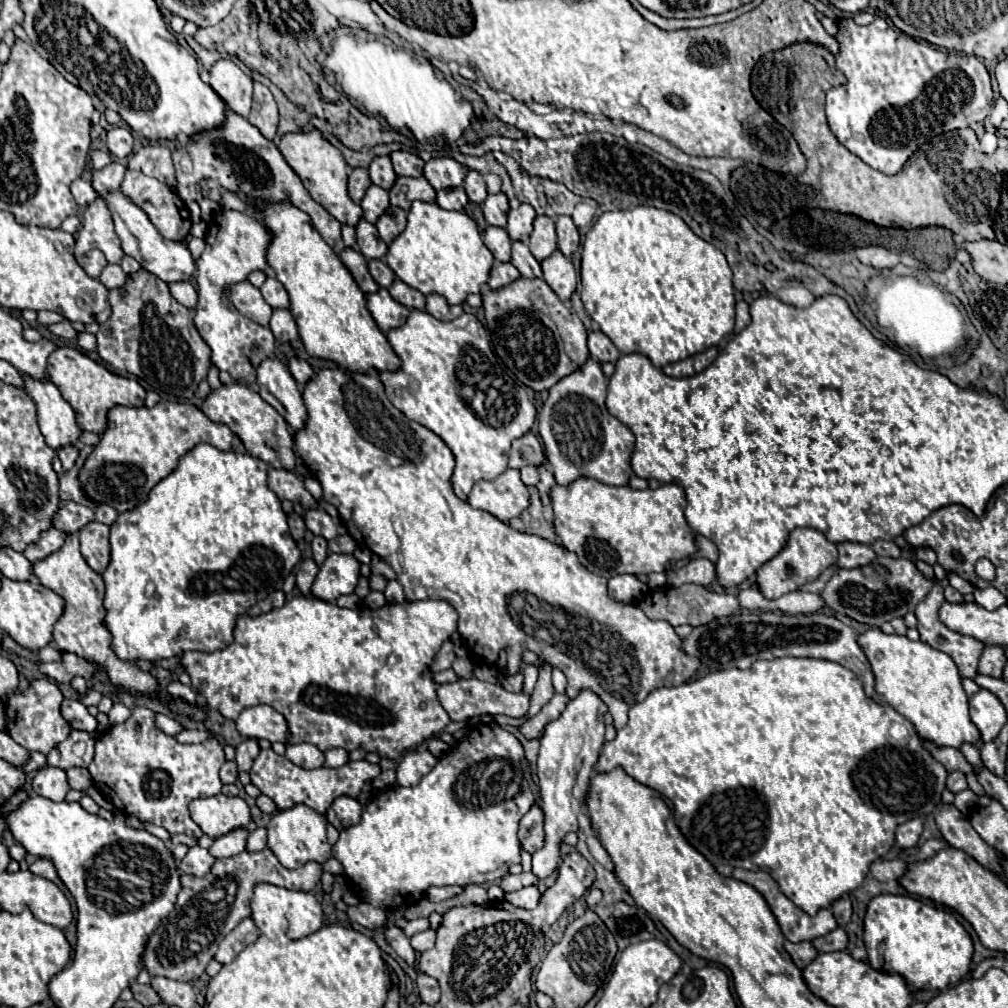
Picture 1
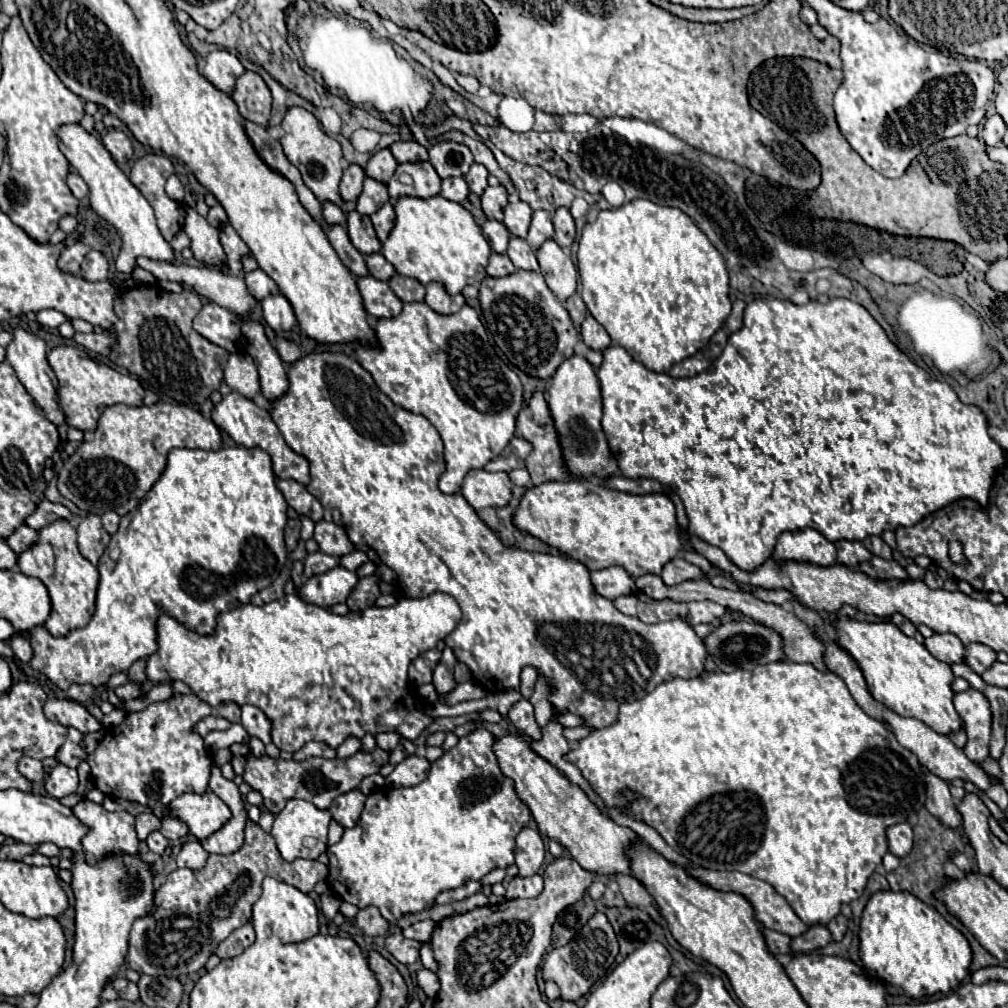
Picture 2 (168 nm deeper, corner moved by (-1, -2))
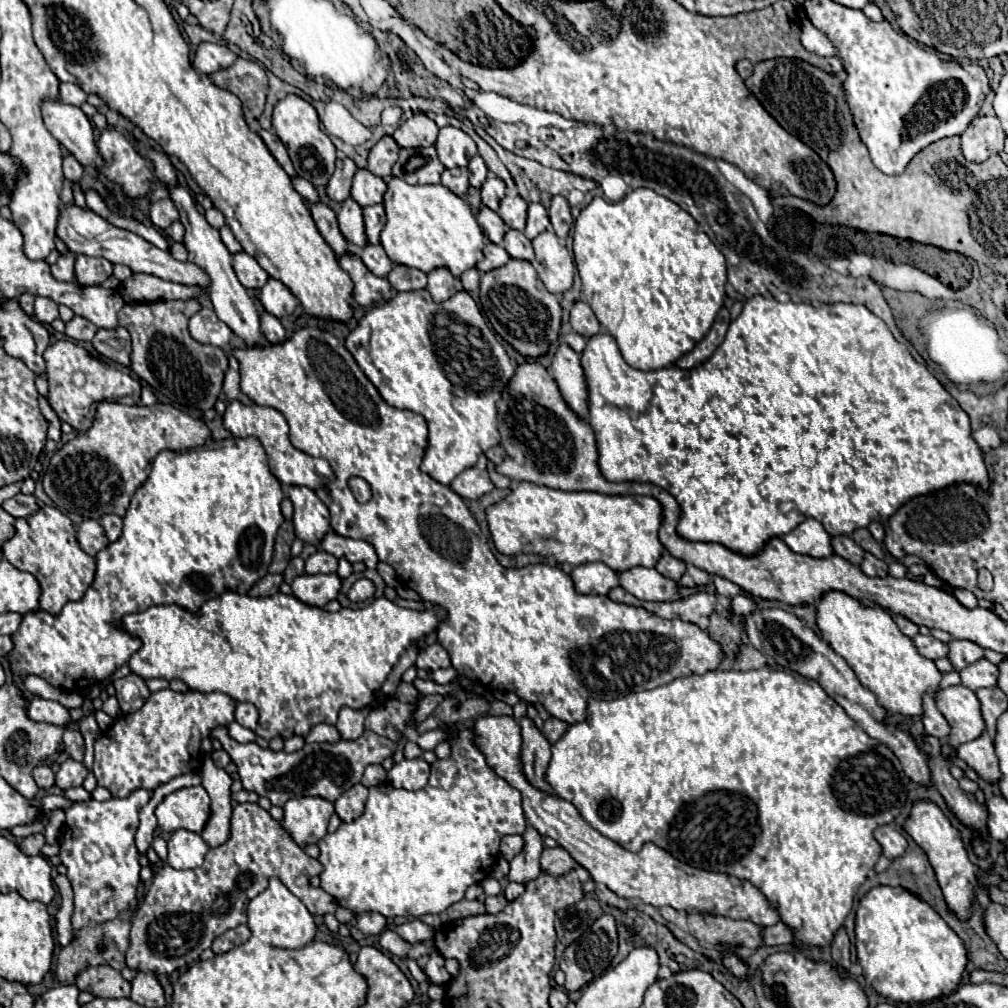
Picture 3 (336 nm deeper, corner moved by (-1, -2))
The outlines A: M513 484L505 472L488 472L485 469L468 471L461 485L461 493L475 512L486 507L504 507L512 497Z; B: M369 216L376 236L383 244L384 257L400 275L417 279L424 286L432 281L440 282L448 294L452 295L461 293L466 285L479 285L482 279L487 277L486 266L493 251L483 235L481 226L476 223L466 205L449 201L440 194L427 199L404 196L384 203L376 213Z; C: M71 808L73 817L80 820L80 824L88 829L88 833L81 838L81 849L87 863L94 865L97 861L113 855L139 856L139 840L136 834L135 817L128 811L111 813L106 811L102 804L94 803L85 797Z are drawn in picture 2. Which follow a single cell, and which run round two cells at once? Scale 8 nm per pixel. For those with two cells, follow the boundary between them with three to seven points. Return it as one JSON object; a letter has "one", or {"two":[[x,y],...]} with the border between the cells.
{"A":"one","B":{"two":[[392,201],[395,216],[393,225],[383,244]]},"C":"one"}

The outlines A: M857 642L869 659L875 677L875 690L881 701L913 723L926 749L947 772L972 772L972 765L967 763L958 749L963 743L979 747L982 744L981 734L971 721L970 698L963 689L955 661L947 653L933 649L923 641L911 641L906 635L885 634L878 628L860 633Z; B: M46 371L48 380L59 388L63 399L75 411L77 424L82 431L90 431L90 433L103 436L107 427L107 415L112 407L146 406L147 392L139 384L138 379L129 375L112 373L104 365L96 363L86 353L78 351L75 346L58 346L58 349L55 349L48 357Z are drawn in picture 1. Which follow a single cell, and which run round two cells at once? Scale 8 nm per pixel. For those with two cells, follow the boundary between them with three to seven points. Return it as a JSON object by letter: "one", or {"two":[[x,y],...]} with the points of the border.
{"A":{"two":[[924,742],[929,741],[939,747],[950,746],[957,750]]},"B":"one"}

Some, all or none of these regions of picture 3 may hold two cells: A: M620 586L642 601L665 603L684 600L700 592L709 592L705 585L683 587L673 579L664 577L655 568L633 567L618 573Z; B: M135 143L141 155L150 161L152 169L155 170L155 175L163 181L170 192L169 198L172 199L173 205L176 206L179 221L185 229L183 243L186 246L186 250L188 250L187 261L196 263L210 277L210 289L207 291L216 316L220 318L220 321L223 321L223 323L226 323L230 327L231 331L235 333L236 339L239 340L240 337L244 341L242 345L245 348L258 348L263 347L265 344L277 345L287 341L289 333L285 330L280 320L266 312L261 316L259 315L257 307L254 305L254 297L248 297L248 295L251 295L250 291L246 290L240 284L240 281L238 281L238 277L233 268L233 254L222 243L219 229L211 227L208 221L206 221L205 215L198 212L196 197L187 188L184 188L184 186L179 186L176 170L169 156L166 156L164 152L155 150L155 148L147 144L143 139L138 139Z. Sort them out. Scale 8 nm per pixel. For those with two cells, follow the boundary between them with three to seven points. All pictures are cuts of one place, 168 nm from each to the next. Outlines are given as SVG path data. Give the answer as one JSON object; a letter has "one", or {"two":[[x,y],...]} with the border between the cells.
{"A":"one","B":{"two":[[261,316],[259,319],[260,331],[267,343]]}}

